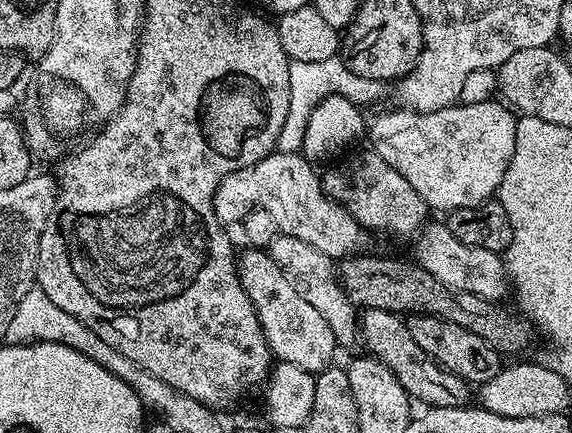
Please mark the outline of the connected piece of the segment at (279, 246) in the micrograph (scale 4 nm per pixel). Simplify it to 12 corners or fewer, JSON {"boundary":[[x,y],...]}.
{"boundary":[[280,233],[271,259],[333,328],[340,347],[361,334],[337,266],[313,244]]}

